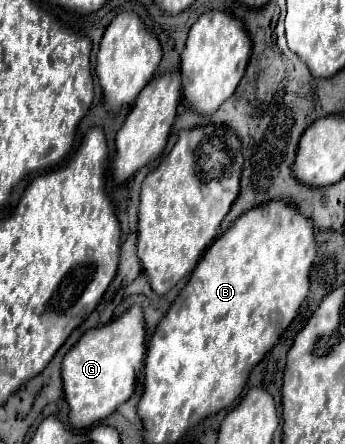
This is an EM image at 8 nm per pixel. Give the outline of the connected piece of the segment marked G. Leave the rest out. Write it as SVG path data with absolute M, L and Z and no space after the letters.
M130 306L116 320L92 328L82 334L76 346L64 356L62 380L64 396L70 406L70 422L74 428L86 428L110 416L136 390L146 356L146 328L140 306Z

